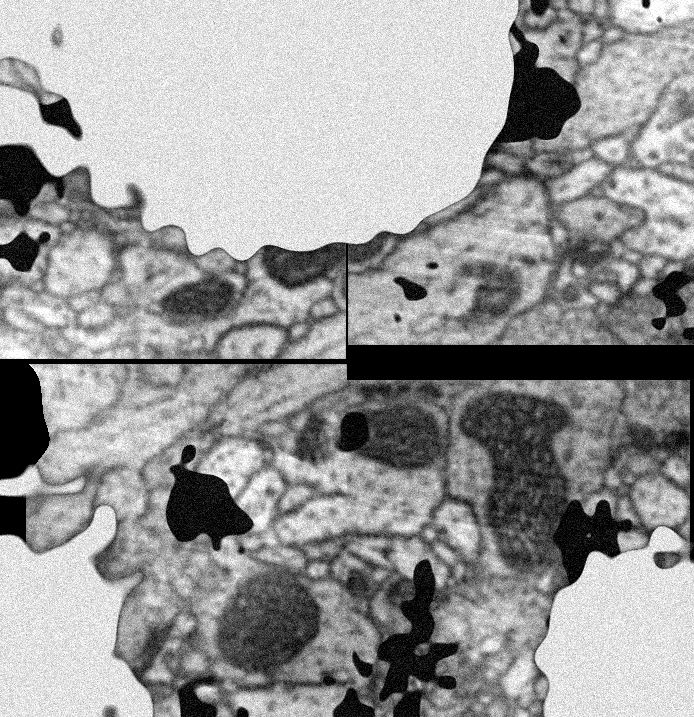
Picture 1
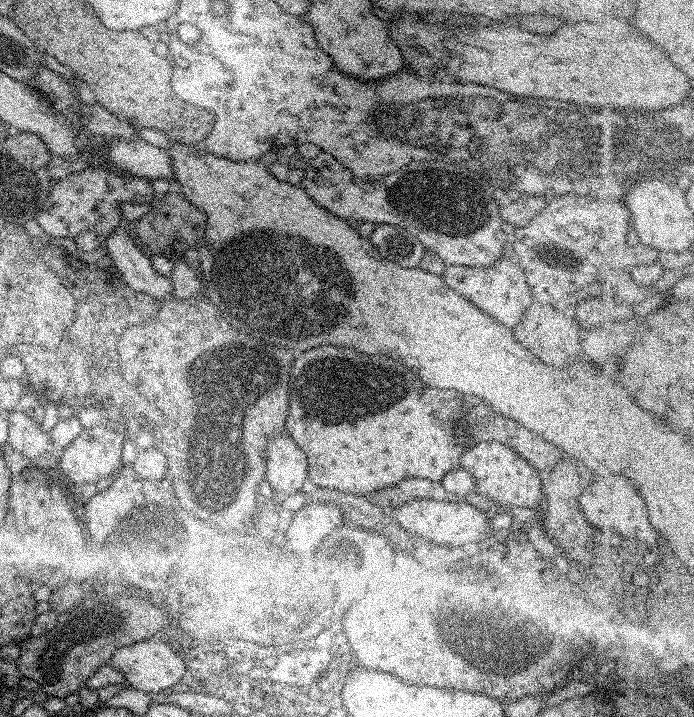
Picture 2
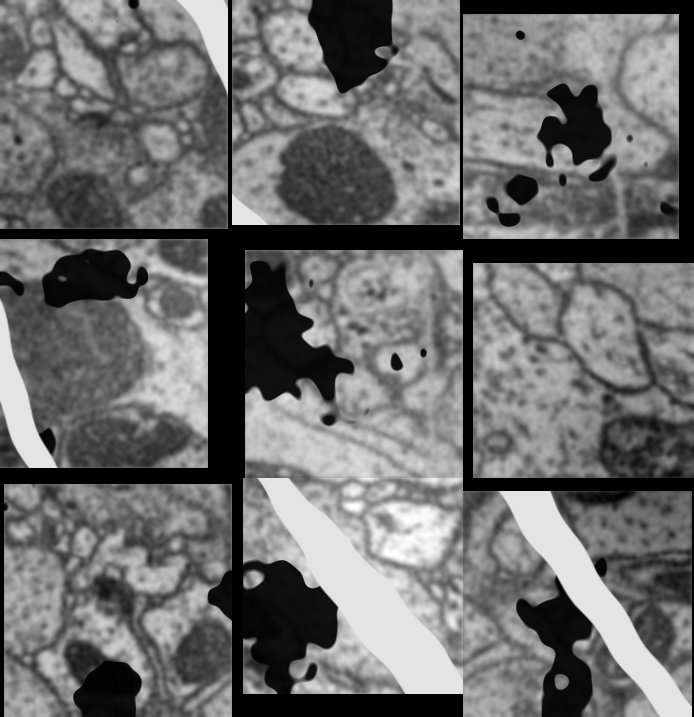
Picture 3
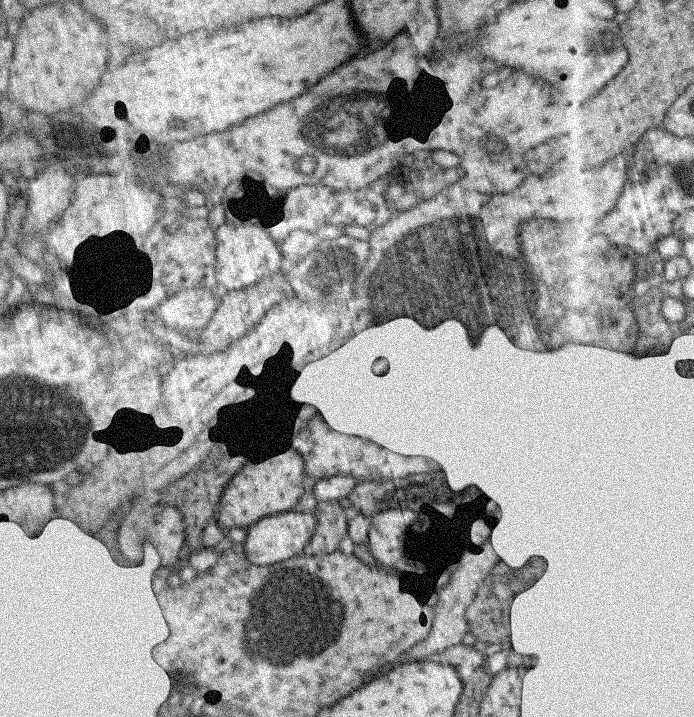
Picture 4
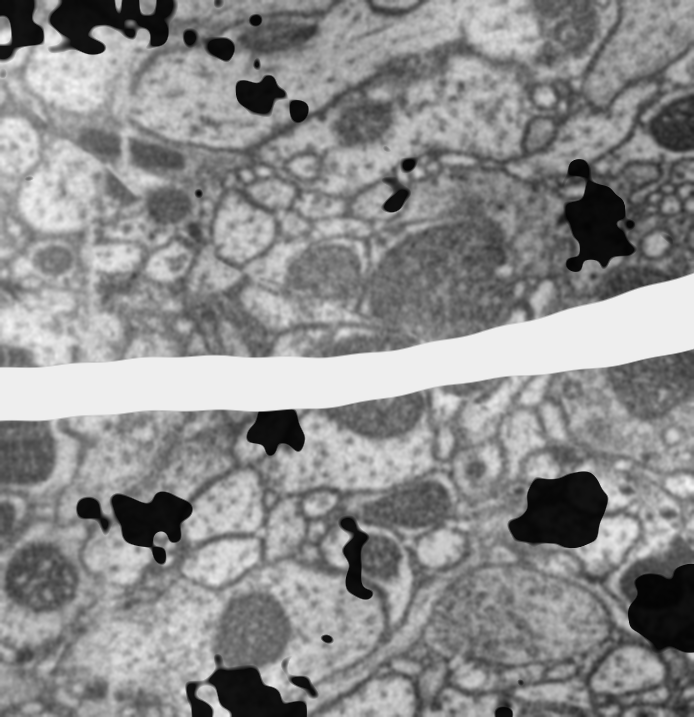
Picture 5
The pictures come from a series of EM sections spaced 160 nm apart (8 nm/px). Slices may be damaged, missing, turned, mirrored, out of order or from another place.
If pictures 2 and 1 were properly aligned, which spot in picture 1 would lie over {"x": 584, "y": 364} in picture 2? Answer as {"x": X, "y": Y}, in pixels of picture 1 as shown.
{"x": 190, "y": 387}

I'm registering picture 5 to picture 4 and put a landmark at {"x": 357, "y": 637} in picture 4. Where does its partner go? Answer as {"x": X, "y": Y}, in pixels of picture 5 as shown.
{"x": 309, "y": 652}

